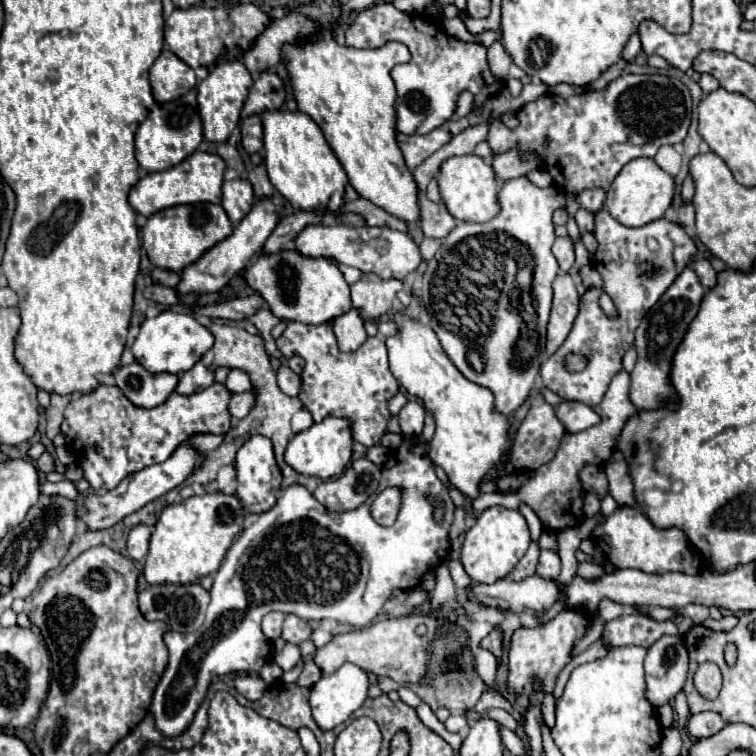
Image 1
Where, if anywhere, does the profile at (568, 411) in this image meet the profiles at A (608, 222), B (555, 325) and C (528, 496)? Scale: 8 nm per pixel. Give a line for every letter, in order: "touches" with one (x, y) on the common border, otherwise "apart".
A: touches (579, 401)
B: apart
C: touches (588, 427)

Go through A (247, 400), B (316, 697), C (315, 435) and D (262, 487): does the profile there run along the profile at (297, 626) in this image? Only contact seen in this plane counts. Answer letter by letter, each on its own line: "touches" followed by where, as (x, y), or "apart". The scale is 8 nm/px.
A: apart
B: apart
C: apart
D: apart

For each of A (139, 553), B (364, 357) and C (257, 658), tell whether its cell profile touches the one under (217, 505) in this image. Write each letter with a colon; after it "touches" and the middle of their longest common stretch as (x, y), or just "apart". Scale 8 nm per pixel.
A: touches (147, 548)
B: apart
C: touches (226, 552)

